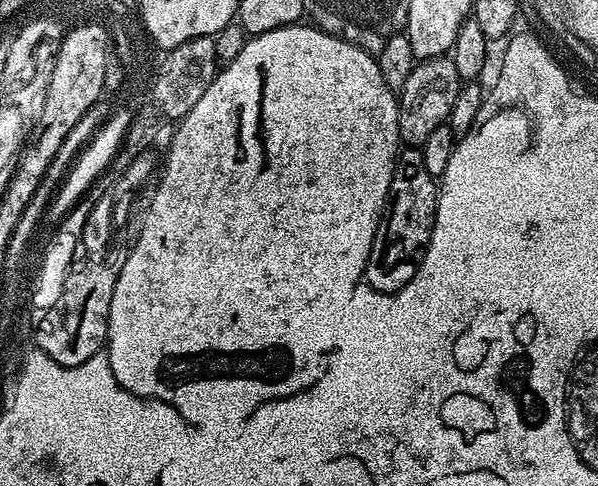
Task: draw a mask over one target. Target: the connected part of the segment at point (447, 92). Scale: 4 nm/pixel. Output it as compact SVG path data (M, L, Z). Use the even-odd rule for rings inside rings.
M453 57L424 58L415 65L412 76L404 83L404 88L397 95L398 99L398 137L407 147L420 148L436 132L436 128L447 125L450 121L450 113L456 104L458 90L464 85L463 79L456 72L456 64Z

